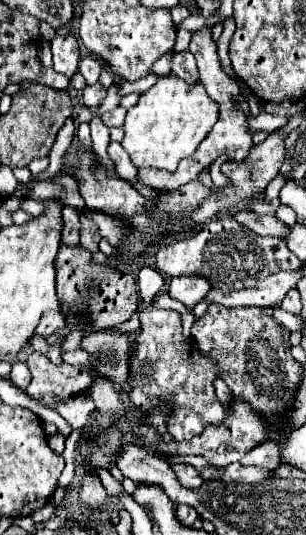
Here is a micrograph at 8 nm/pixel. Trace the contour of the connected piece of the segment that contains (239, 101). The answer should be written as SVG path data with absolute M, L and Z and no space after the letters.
M203 25L203 29L199 31L193 31L191 33L191 43L189 43L189 51L195 55L197 59L197 67L199 67L199 75L201 75L201 83L205 85L207 93L211 95L211 99L215 99L219 103L219 119L217 123L213 125L213 129L209 131L209 135L199 143L199 147L195 149L195 153L187 159L183 159L183 163L179 163L177 171L175 173L169 173L169 171L159 171L155 167L151 169L139 169L137 173L137 181L143 183L145 187L151 187L151 189L175 189L175 187L181 187L185 185L187 181L193 181L193 179L199 179L199 175L215 161L219 159L221 155L229 157L227 161L235 161L235 163L241 163L249 157L251 153L251 147L253 147L253 135L257 131L275 131L279 127L283 127L289 119L287 117L277 117L277 115L269 115L269 113L259 113L259 115L253 115L247 107L247 101L245 97L241 95L241 87L239 83L235 83L221 67L221 61L219 61L219 55L217 55L217 41L213 39L211 35L211 27L209 25Z

